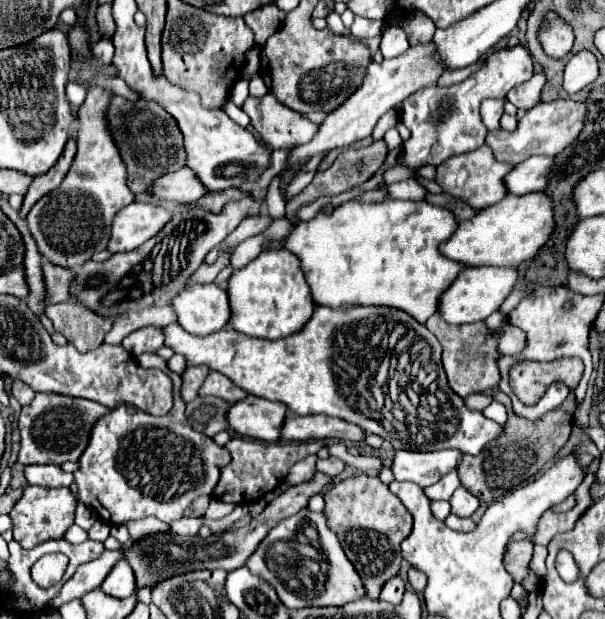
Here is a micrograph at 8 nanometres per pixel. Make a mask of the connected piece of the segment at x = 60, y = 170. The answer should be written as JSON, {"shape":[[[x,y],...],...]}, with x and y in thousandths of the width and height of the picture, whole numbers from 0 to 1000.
{"shape":[[[114,220],[111,226],[111,236],[104,242],[104,249],[98,252],[98,262],[91,262],[91,268],[84,275],[78,275],[78,281],[68,281],[55,291],[55,297],[48,300],[45,313],[41,313],[41,323],[38,323],[38,336],[35,336],[35,349],[45,349],[45,342],[51,339],[51,333],[78,310],[91,307],[101,291],[107,288],[107,281],[114,278],[114,268],[124,255],[124,246],[127,246],[127,223],[124,220]]]}

